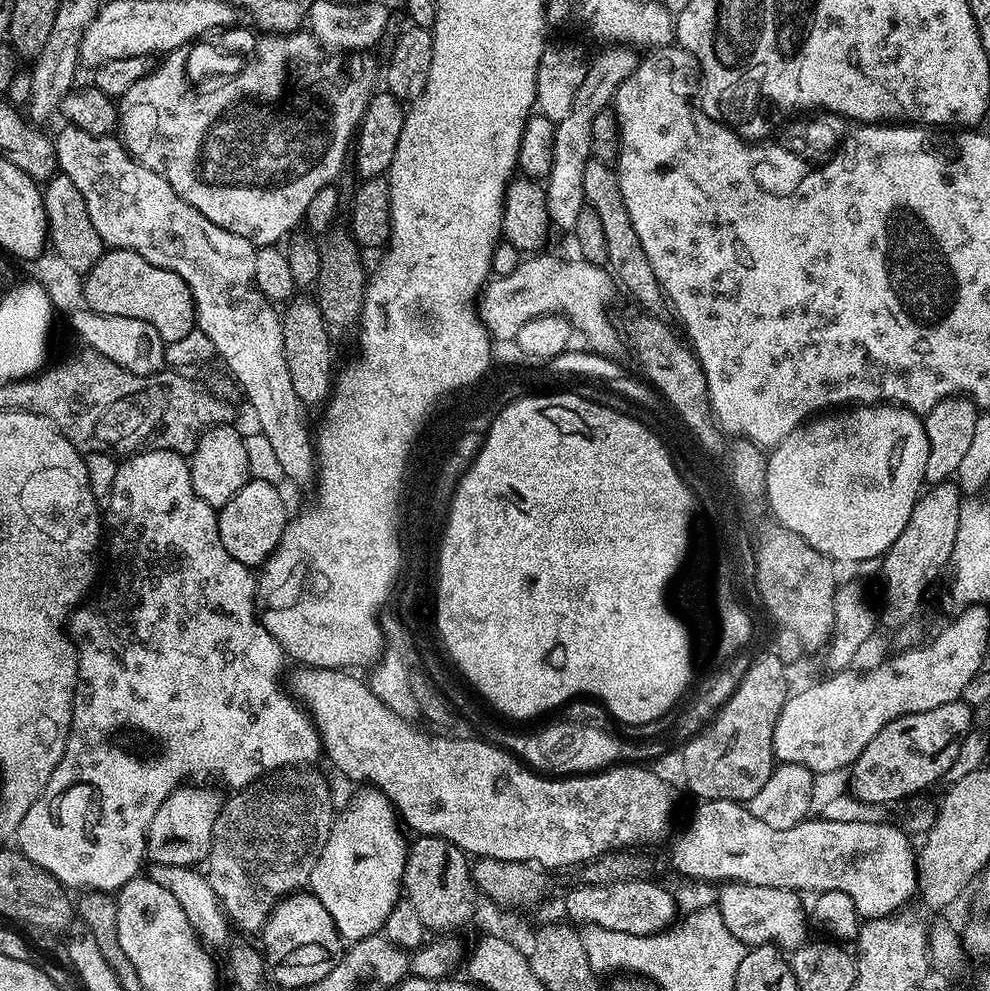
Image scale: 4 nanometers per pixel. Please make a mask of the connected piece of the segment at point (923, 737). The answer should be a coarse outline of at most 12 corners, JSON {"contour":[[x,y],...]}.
{"contour":[[963,699],[892,720],[850,791],[892,806],[940,782],[974,728]]}

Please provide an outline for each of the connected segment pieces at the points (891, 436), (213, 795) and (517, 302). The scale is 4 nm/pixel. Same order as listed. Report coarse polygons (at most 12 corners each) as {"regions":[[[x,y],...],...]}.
{"regions":[[[881,402],[771,449],[775,523],[875,561],[926,484],[924,421]],[[175,788],[147,834],[150,862],[208,857],[222,796]],[[532,254],[489,279],[478,315],[493,341],[565,316],[598,353],[622,336],[614,280],[579,258]]]}

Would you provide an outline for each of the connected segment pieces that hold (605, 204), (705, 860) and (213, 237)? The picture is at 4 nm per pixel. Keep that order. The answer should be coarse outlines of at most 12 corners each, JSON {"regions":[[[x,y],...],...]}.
{"regions":[[[586,162],[584,202],[606,233],[607,267],[647,313],[666,297],[626,214],[613,165]],[[705,800],[672,844],[692,880],[841,891],[869,920],[917,895],[895,823],[774,830]],[[64,126],[59,171],[109,249],[176,272],[285,481],[318,476],[257,245],[119,139]]]}

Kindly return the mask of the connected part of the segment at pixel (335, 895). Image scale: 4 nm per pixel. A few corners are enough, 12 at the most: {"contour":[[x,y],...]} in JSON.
{"contour":[[387,792],[339,813],[311,895],[348,942],[401,899],[409,841]]}

